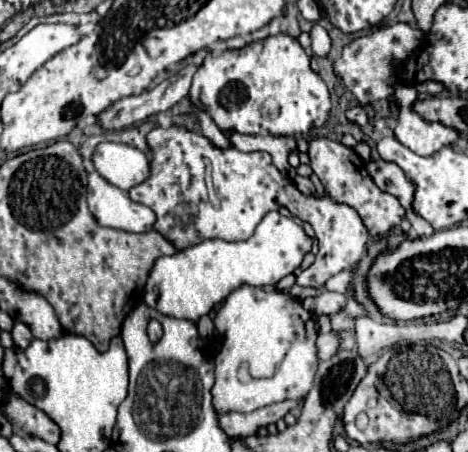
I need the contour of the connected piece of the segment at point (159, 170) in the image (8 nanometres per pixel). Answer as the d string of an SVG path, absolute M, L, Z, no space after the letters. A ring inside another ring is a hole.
M179 126L167 130L153 128L147 134L147 144L153 152L151 176L143 184L133 186L129 196L155 212L155 230L159 230L159 234L177 250L207 238L247 240L269 210L285 206L293 216L309 222L319 240L315 262L297 276L299 286L321 288L331 276L351 268L363 256L369 232L357 210L335 202L329 194L301 194L293 182L279 175L267 152L245 154L237 148L219 150L213 148L205 136ZM193 208L197 208L197 212Z

